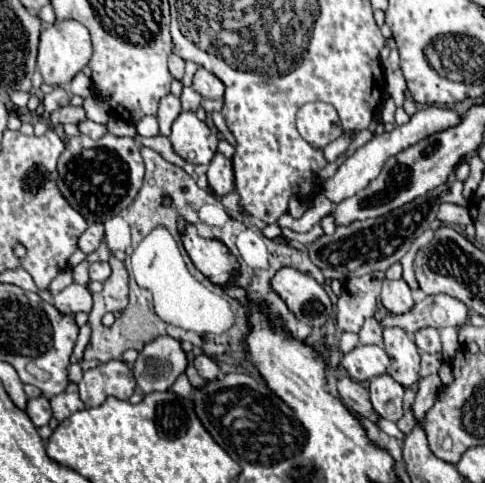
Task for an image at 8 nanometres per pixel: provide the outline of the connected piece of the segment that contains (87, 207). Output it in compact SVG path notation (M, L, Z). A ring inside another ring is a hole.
M88 135L70 137L64 153L60 155L58 165L58 185L68 203L84 215L88 223L100 221L104 223L108 217L114 217L128 209L134 201L138 189L144 179L144 161L140 157L140 149L130 137L104 135L94 141ZM62 179L62 181L60 181Z

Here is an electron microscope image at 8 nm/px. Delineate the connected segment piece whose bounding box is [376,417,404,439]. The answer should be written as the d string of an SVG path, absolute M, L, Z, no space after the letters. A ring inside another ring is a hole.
M376 419L376 425L386 433L386 435L390 435L390 437L396 437L396 439L404 439L404 433L400 433L400 429L396 427L396 425L392 425L390 421L386 421L386 419Z

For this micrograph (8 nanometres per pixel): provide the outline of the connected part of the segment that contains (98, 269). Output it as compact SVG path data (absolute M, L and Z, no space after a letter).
M96 261L90 265L90 279L98 279L98 281L106 281L110 277L110 265Z

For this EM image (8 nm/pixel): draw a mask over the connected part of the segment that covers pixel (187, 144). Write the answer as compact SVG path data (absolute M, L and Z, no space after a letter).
M182 111L178 115L172 123L172 135L168 139L172 149L194 165L208 165L218 147L218 137L192 111Z

